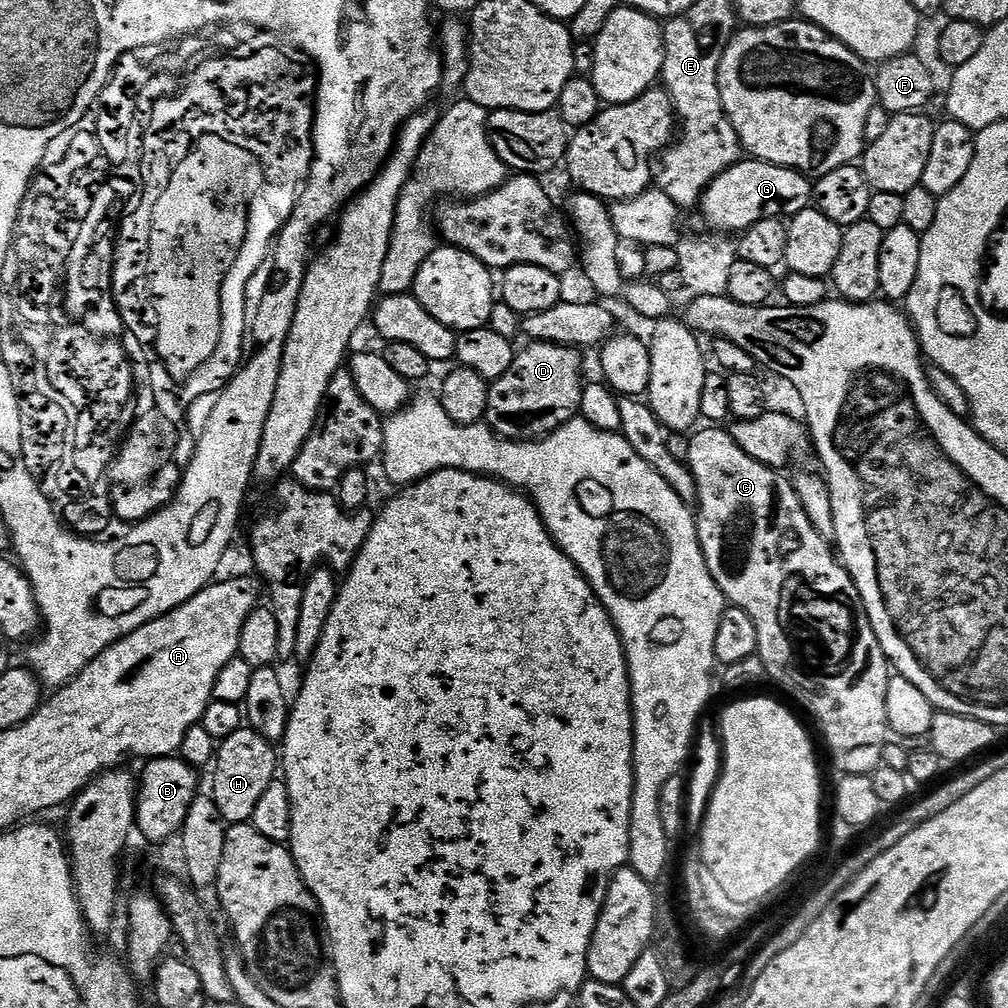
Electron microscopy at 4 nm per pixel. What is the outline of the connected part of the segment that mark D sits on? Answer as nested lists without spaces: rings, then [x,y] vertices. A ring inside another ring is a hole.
[[[532,342],[529,348],[520,348],[514,362],[502,378],[491,381],[488,389],[488,410],[490,426],[497,436],[504,436],[507,440],[539,440],[555,429],[560,428],[579,413],[585,381],[580,380],[581,349],[568,348],[564,344],[542,344]]]

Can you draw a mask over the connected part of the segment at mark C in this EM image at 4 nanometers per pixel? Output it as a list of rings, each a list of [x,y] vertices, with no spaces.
[[[704,426],[695,433],[690,439],[690,454],[686,461],[689,468],[696,478],[698,486],[698,498],[694,515],[696,518],[696,529],[700,545],[706,558],[706,566],[714,578],[716,585],[722,590],[725,601],[731,607],[746,610],[750,618],[754,618],[754,627],[758,630],[758,646],[756,647],[760,660],[768,671],[767,679],[773,680],[776,684],[781,684],[814,719],[820,723],[820,728],[824,731],[824,740],[828,743],[828,748],[832,751],[832,760],[836,763],[838,773],[845,776],[862,775],[871,777],[882,764],[884,758],[884,747],[890,742],[890,729],[888,726],[888,715],[886,714],[886,690],[890,686],[894,672],[888,663],[888,656],[882,650],[874,630],[870,626],[870,618],[864,609],[862,598],[858,594],[858,586],[852,580],[850,573],[845,570],[843,563],[838,559],[833,545],[824,540],[822,534],[814,528],[810,518],[806,516],[802,502],[795,492],[793,481],[787,476],[784,477],[783,471],[768,468],[762,462],[750,458],[746,450],[742,450],[734,442],[731,431],[722,429],[720,426]]]

